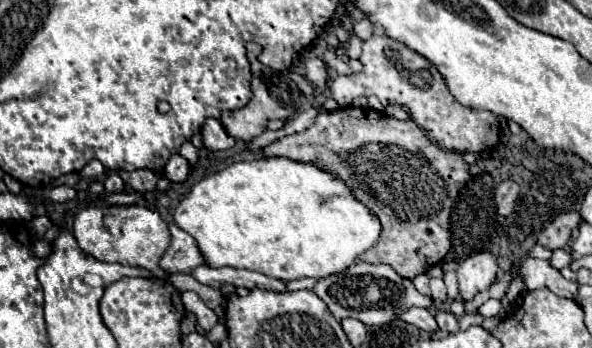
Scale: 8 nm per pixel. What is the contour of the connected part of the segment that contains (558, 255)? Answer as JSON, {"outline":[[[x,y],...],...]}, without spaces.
{"outline":[[[555,249],[553,251],[553,257],[549,259],[551,261],[551,265],[555,267],[555,269],[563,269],[563,267],[569,267],[571,265],[571,255],[565,251],[565,249]]]}

